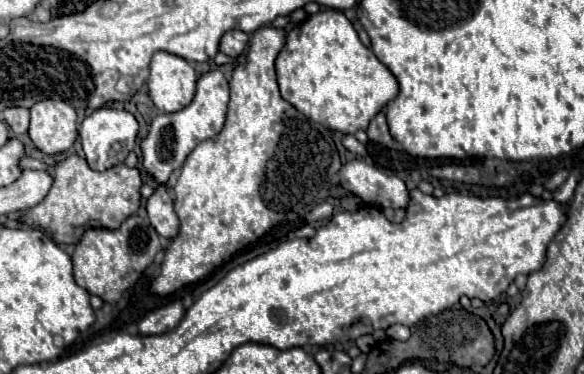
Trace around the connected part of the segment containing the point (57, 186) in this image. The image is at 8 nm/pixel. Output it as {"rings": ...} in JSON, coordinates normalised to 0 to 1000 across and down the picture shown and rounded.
{"rings":[[[122,414],[111,430],[101,430],[98,441],[80,447],[67,428],[39,420],[33,436],[34,452],[77,455],[91,473],[91,500],[80,516],[80,527],[53,553],[36,591],[43,591],[53,607],[70,607],[80,628],[94,634],[94,650],[101,655],[128,655],[139,644],[142,623],[149,612],[204,612],[207,596],[231,575],[241,548],[241,495],[245,473],[238,452],[217,447],[214,436],[197,441],[183,457],[159,457],[149,430],[135,414]]]}

